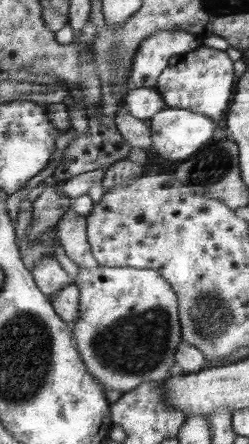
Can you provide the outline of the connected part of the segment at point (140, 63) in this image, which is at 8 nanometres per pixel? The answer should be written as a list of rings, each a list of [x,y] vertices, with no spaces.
[[[156,31],[146,37],[133,56],[128,81],[133,88],[154,87],[159,74],[172,58],[193,51],[201,45],[202,37],[191,35],[186,31]]]

